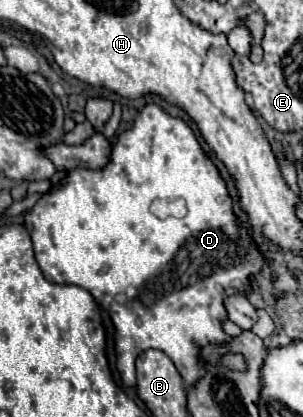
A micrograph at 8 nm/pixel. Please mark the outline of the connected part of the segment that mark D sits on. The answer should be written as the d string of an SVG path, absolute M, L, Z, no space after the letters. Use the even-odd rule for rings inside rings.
M148 103L144 105L144 109L138 113L134 125L130 129L126 129L124 133L120 133L116 137L116 141L112 143L112 149L110 149L110 159L108 163L94 171L94 169L70 169L66 173L66 177L62 179L62 183L52 189L52 193L44 193L38 203L24 215L24 223L28 227L28 231L32 233L32 243L36 247L36 261L44 273L44 277L52 283L58 283L58 285L78 285L82 289L86 289L104 309L110 311L112 315L112 321L114 321L114 327L116 327L116 359L118 359L118 371L122 375L122 383L126 387L134 387L136 385L136 367L134 367L134 361L140 353L144 353L146 349L160 349L164 351L176 365L176 369L182 373L184 377L184 383L188 387L194 387L204 375L206 375L206 369L208 369L208 361L202 357L202 349L206 349L208 345L228 345L232 343L232 337L224 333L222 329L222 323L228 319L228 311L226 311L226 299L228 297L234 297L234 295L250 295L252 293L252 287L248 283L248 277L252 277L254 273L262 271L264 265L270 263L268 257L262 255L260 251L260 245L258 241L254 239L252 231L246 229L244 225L238 223L236 219L236 213L234 213L234 201L228 193L228 187L224 183L224 179L220 177L220 171L218 167L212 163L212 159L208 157L208 153L200 147L196 135L194 135L194 129L188 125L188 121L184 121L182 117L172 117L168 115L160 105L156 103ZM182 197L186 201L186 207L188 207L188 213L184 219L156 219L152 213L150 213L150 203L156 201L156 199L178 199ZM122 293L126 295L126 303L120 305L114 301L114 297Z

